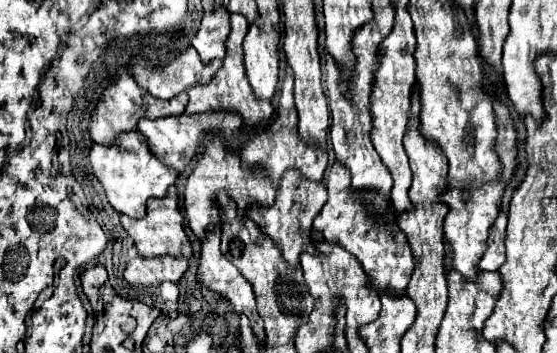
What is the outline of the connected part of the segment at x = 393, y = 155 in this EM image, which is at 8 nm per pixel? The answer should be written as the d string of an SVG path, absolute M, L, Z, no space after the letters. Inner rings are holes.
M395 17L395 25L391 33L383 39L379 45L379 57L381 57L381 67L375 73L373 81L373 93L371 93L371 113L373 113L373 131L371 139L373 145L381 157L381 161L387 165L387 169L393 175L393 189L391 189L391 203L397 213L405 213L413 209L407 193L411 185L411 169L409 169L409 159L403 149L403 137L407 133L409 125L409 107L411 107L411 93L413 85L417 83L415 77L415 33L413 33L413 21L409 17Z

